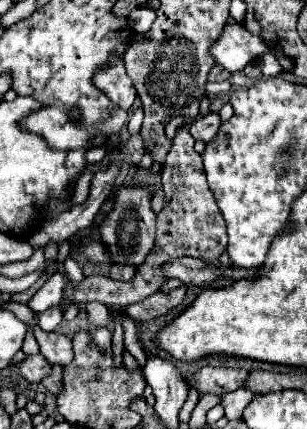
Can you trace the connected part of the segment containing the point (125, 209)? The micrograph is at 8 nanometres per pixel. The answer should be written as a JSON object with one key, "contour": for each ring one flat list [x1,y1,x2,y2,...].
{"contour":[[121,186,115,192,113,208,99,226,101,240,109,246,109,252,115,262,139,266,145,262,145,256,151,252,155,242,155,212,151,208,151,196,153,194,149,186,131,186,131,188]]}

